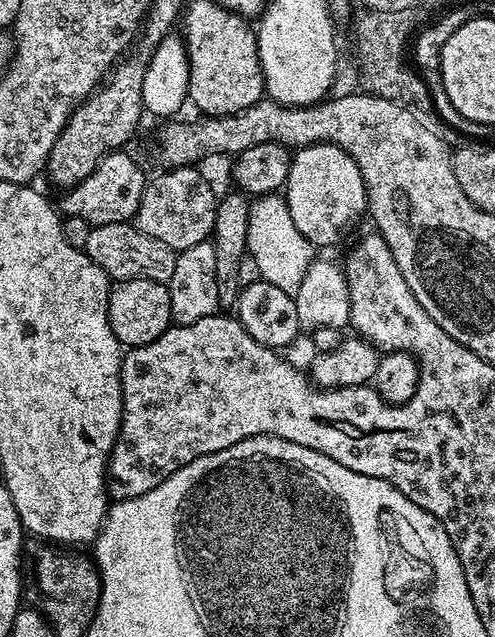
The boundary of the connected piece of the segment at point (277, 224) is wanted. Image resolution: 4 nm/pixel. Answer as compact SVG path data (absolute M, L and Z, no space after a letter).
M260 195L251 202L250 231L248 232L247 256L256 264L256 269L263 280L274 287L295 295L306 279L306 271L314 260L314 246L298 231L290 217L285 198L280 195Z

